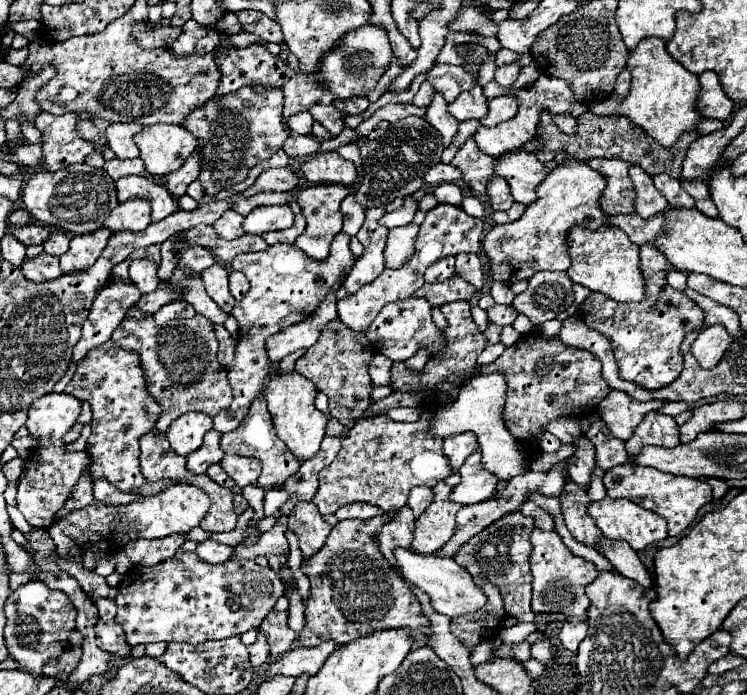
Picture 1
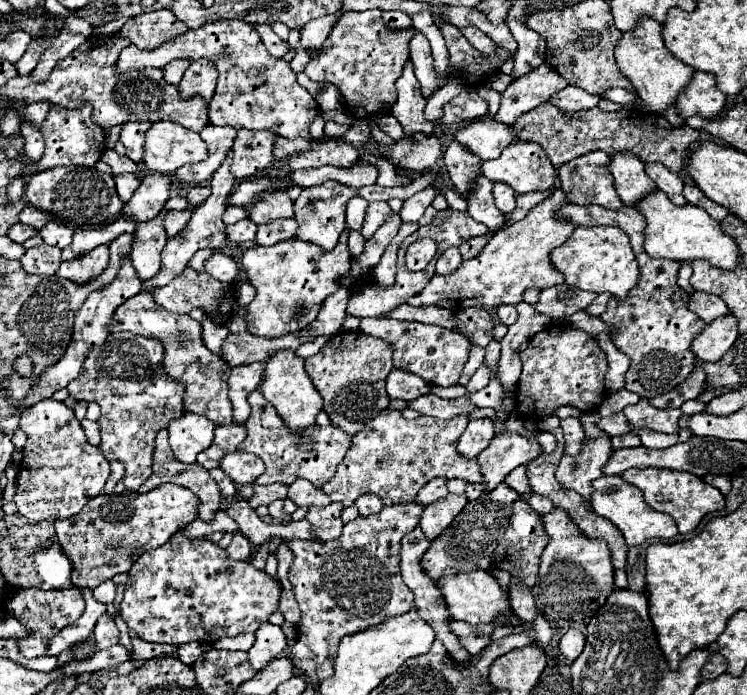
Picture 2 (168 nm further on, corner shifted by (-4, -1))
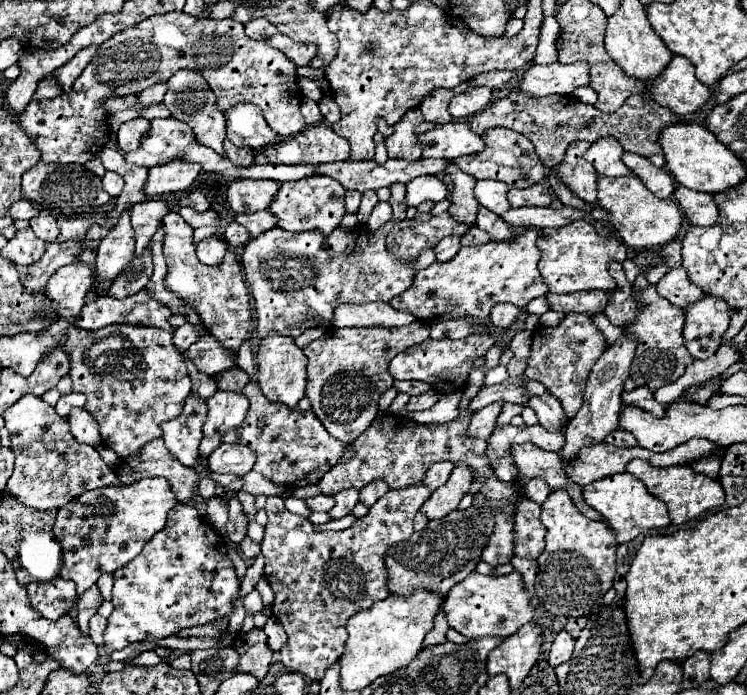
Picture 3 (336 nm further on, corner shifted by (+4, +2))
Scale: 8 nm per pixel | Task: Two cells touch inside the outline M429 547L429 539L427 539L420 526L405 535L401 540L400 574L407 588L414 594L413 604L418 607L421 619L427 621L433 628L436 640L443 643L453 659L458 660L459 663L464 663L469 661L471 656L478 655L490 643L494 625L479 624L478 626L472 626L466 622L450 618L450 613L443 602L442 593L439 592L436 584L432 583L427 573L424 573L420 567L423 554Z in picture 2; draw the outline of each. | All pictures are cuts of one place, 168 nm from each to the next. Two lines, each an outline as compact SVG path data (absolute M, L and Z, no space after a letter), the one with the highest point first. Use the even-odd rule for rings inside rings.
M417 526L415 530L411 530L411 533L405 535L401 540L400 574L407 588L414 594L413 604L418 607L421 619L427 621L431 625L431 628L433 628L436 640L443 643L443 646L447 648L447 652L449 652L453 659L458 660L459 663L464 663L465 661L469 661L471 655L469 655L468 651L465 651L464 647L461 647L458 636L449 627L450 613L443 602L442 593L439 592L436 584L432 583L427 573L424 573L420 567L423 554L429 547L429 539L427 539L420 526Z
M450 618L449 627L458 636L461 647L464 647L471 656L478 655L490 643L491 633L494 629L494 625L472 626L452 618Z

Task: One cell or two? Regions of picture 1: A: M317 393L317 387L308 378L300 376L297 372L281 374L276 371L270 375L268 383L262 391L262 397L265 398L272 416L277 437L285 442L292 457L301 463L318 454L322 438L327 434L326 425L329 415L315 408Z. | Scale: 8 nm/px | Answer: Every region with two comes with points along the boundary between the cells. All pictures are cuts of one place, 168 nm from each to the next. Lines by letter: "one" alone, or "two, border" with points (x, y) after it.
A: one

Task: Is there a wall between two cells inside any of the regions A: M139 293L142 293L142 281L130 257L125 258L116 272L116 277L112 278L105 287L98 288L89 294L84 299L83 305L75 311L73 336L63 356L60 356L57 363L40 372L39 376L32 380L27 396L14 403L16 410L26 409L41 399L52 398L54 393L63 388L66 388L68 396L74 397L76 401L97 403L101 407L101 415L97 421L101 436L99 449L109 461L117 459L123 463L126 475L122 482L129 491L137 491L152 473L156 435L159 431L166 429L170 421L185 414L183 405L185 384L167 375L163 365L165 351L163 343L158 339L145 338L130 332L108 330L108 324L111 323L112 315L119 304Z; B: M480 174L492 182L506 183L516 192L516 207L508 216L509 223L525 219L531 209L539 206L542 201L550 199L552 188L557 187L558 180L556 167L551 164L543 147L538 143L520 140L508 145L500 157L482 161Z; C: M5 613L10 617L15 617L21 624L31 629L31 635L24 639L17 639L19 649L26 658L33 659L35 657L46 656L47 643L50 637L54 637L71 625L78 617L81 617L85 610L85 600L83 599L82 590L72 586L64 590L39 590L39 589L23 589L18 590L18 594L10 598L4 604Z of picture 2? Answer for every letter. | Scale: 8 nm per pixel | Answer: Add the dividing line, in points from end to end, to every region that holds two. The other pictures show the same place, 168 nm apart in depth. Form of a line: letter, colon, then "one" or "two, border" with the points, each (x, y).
A: two, border (111, 331), (99, 346), (93, 346), (86, 353), (77, 376), (65, 387)
B: two, border (551, 190), (533, 191), (516, 194)
C: one

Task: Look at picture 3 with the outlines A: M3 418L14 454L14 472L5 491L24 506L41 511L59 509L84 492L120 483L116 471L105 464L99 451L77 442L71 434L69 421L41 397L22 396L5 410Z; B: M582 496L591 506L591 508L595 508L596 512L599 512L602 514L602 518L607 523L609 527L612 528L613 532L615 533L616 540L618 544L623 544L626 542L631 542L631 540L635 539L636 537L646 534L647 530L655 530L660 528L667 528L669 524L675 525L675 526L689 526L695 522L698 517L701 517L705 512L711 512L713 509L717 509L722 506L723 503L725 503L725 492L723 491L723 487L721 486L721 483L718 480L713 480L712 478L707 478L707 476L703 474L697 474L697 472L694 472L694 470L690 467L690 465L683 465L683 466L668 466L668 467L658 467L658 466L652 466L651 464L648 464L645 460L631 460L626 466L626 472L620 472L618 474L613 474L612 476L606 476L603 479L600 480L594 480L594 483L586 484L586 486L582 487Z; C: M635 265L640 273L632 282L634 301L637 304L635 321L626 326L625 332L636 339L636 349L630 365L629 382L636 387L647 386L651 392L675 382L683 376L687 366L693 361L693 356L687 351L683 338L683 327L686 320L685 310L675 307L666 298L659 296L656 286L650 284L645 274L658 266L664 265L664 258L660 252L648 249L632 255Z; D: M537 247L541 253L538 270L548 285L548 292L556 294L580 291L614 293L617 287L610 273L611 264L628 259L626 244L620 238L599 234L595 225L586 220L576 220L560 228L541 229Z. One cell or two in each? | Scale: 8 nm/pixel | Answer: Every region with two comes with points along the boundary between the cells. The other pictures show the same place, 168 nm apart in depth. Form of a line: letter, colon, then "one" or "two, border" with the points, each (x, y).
A: one
B: two, border (626, 472), (632, 473), (652, 495), (664, 504), (671, 523)
C: one
D: one

